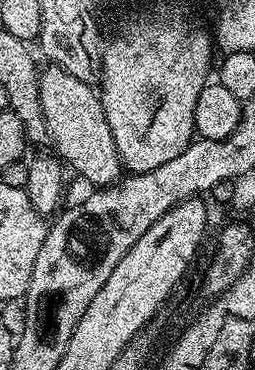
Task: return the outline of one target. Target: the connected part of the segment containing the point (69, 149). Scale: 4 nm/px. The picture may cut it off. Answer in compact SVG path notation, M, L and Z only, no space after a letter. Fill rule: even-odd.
M47 65L39 73L39 96L41 109L45 113L47 134L50 142L55 142L54 150L58 158L70 170L72 167L81 178L95 183L91 185L96 188L114 184L120 178L121 164L96 88L79 81L60 67Z

